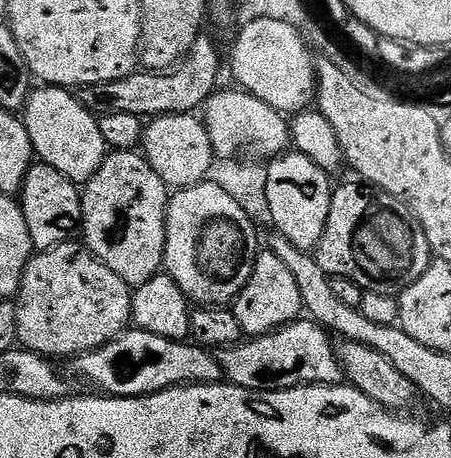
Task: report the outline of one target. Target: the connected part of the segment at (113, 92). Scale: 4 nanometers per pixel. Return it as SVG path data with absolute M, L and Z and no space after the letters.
M209 35L196 39L190 54L181 65L164 73L135 71L119 81L109 81L107 85L87 85L77 90L76 96L84 108L97 110L97 105L112 113L136 115L143 119L153 119L173 113L194 113L205 106L206 101L219 88L218 72L224 69L224 57L218 54L218 45Z

